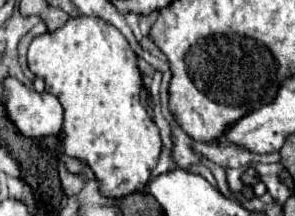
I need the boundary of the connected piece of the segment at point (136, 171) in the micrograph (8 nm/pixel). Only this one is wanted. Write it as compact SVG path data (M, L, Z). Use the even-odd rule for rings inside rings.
M99 17L70 18L63 27L52 33L46 32L34 39L29 45L27 61L29 61L31 73L35 73L37 77L41 77L45 81L45 91L53 93L65 109L65 123L63 123L65 153L69 157L75 157L75 159L87 163L93 169L95 177L101 183L103 195L125 197L129 193L143 191L143 187L147 185L147 179L151 175L151 169L157 165L157 159L159 159L159 153L163 147L157 125L151 121L151 117L139 103L139 93L141 93L143 85L141 85L141 71L137 65L137 55L131 49L131 45L127 43L127 39L123 39L123 35L119 35L119 75L93 75L95 69L85 69L79 73L71 71L73 67L77 67L79 59L99 59L99 55L105 53L105 45L109 43L113 31L115 31L115 27L111 27L111 24Z

